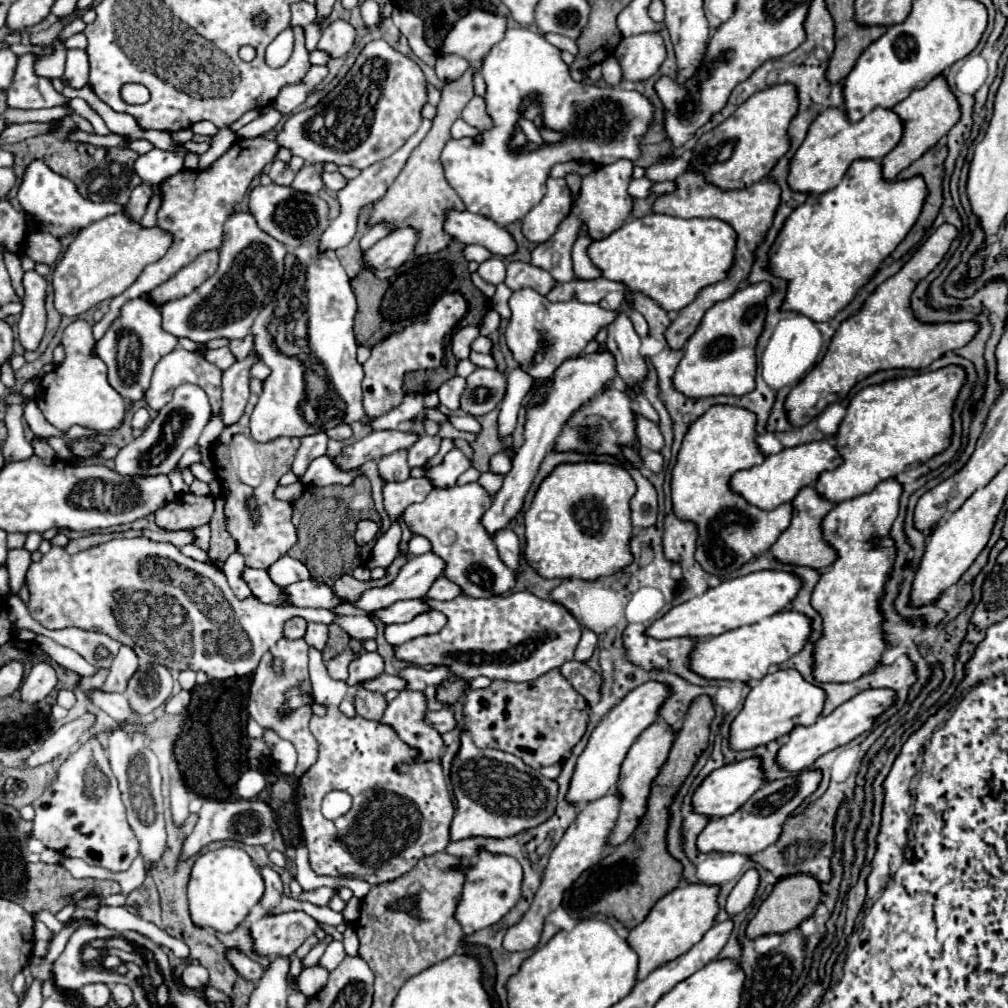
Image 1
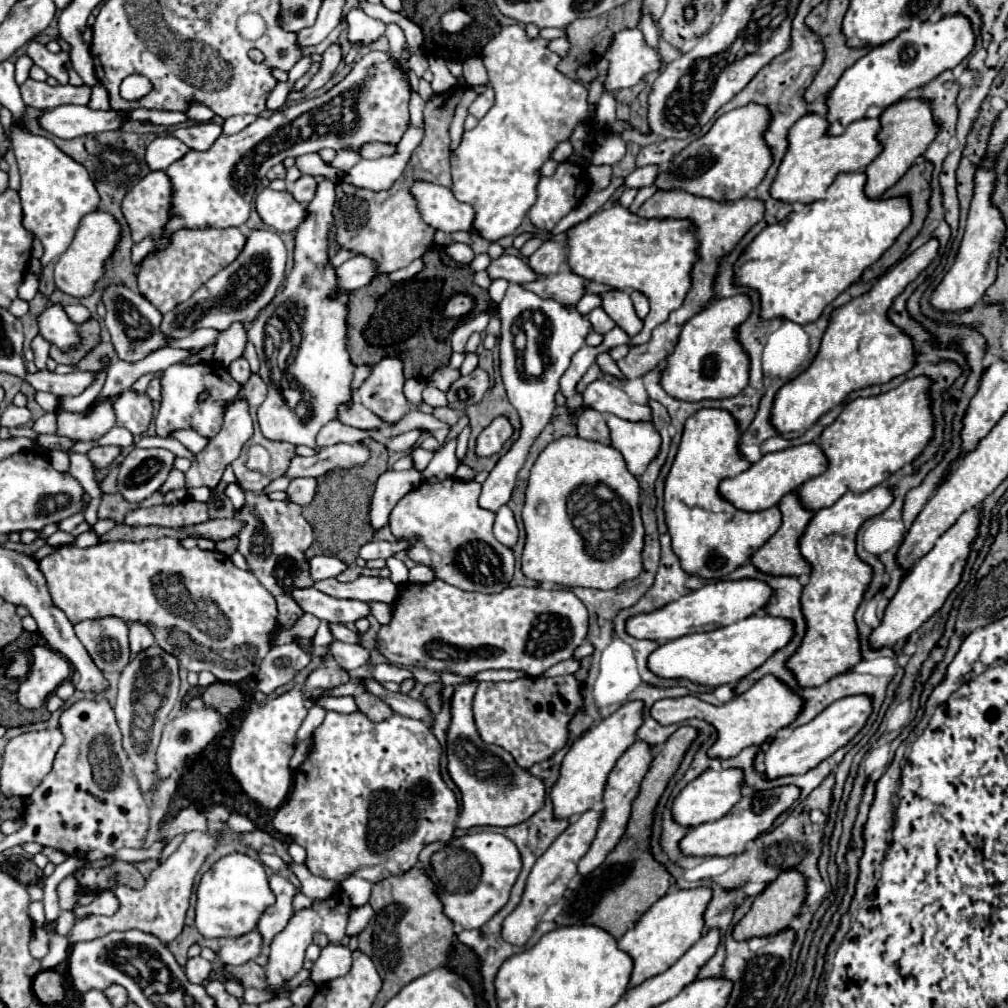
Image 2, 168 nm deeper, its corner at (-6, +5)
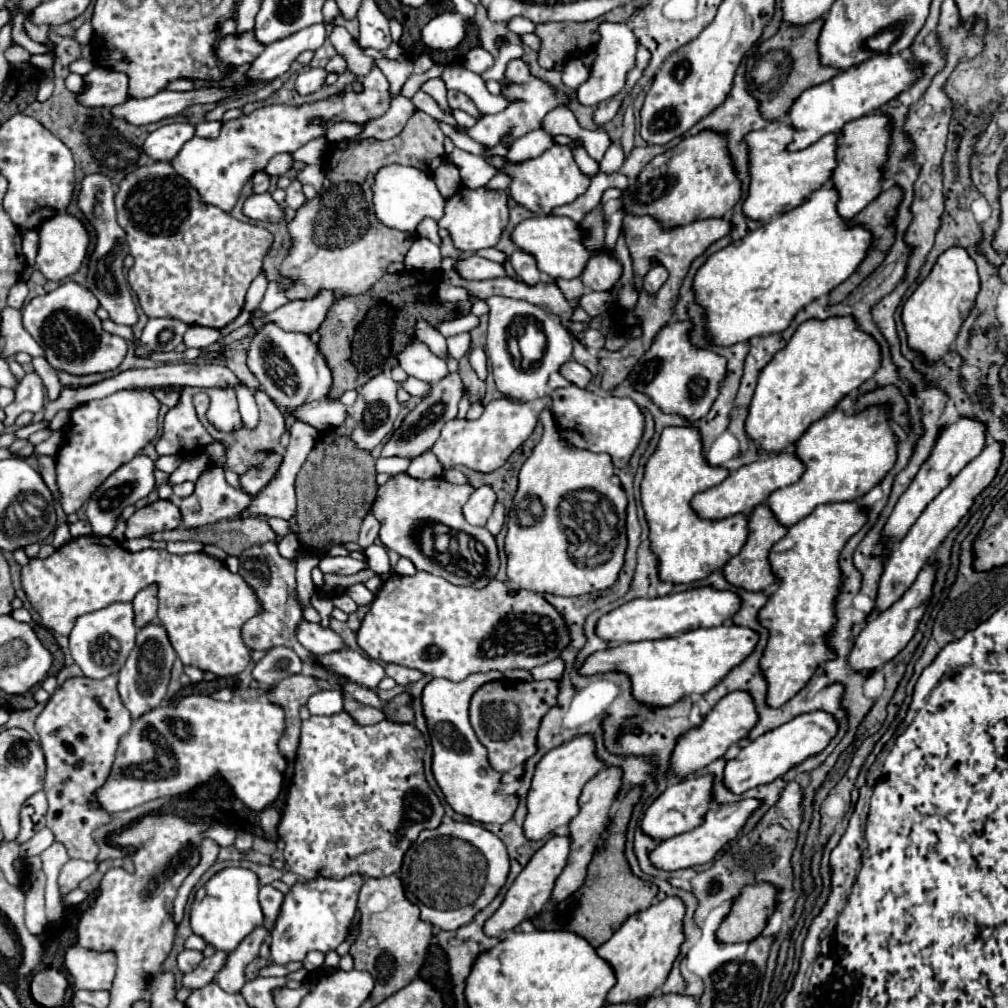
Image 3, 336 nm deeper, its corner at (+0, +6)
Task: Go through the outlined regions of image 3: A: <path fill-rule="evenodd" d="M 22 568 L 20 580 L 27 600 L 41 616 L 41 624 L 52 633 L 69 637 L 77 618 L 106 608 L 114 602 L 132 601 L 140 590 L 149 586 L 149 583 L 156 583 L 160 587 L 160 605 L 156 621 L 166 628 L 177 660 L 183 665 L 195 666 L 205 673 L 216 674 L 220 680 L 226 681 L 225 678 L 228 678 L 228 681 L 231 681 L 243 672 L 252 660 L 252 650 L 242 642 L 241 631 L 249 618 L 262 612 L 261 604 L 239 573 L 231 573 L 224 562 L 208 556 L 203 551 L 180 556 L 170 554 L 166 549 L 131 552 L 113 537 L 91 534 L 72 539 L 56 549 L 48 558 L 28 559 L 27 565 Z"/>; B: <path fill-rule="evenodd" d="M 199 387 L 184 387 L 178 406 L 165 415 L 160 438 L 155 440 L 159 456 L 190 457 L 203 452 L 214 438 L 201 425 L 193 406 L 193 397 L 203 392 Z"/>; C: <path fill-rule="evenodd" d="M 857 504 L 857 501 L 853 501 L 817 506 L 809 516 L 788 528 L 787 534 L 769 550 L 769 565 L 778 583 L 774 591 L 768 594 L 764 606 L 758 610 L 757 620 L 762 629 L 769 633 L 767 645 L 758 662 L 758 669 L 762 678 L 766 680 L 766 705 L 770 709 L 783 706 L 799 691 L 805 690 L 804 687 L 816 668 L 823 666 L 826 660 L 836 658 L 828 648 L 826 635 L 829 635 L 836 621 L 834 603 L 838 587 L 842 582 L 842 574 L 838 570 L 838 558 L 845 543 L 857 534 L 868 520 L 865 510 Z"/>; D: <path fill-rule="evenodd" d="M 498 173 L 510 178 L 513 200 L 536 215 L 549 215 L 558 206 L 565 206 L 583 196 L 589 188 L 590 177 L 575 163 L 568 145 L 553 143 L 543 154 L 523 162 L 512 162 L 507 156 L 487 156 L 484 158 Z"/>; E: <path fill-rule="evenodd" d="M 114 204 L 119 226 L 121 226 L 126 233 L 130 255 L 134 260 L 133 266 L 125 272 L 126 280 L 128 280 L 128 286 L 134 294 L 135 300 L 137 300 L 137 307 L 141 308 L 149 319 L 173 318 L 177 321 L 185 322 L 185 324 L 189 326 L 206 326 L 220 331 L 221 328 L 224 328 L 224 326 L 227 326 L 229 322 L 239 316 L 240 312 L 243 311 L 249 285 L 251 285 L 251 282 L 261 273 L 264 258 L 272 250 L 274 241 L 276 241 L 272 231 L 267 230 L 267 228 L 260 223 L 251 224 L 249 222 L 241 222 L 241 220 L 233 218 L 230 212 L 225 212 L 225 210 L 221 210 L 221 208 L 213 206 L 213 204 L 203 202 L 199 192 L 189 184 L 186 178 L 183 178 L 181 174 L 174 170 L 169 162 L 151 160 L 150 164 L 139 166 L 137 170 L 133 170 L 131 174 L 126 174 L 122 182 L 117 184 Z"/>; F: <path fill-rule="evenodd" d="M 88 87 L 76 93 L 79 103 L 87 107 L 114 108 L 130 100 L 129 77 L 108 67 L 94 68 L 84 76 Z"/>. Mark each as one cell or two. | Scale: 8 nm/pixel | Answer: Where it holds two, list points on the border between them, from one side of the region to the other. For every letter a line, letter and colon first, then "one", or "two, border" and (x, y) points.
A: one
B: one
C: one
D: one
E: one
F: one

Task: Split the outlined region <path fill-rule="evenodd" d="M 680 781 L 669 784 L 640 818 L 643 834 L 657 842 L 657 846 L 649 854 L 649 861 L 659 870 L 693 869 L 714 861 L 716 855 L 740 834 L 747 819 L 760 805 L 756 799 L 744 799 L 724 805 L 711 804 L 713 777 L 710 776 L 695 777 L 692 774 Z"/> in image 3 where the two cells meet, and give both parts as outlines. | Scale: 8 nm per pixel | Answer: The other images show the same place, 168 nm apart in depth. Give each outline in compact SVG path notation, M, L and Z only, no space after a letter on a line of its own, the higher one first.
M692 774L680 781L669 784L667 789L646 808L640 818L640 829L643 834L650 836L657 843L693 830L701 822L705 811L710 808L713 777L706 775L695 777Z
M744 799L724 805L711 804L696 828L657 843L649 854L651 865L659 870L679 871L714 861L716 855L740 834L747 819L754 810L759 809L759 805L759 800L756 799Z

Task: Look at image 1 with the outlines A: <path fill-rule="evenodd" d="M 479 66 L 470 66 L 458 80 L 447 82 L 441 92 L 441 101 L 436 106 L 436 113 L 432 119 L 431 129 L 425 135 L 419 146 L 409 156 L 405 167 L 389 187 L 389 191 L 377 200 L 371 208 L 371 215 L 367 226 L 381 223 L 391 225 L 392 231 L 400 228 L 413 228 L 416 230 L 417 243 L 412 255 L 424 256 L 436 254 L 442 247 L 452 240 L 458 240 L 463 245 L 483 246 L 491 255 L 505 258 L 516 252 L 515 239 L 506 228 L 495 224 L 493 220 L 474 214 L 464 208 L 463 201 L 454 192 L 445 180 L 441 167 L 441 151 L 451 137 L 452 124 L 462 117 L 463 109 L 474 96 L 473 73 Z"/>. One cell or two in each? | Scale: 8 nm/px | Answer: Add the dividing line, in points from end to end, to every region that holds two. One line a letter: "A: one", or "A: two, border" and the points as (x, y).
A: two, border (465, 209), (449, 207), (443, 213), (442, 227), (451, 238)

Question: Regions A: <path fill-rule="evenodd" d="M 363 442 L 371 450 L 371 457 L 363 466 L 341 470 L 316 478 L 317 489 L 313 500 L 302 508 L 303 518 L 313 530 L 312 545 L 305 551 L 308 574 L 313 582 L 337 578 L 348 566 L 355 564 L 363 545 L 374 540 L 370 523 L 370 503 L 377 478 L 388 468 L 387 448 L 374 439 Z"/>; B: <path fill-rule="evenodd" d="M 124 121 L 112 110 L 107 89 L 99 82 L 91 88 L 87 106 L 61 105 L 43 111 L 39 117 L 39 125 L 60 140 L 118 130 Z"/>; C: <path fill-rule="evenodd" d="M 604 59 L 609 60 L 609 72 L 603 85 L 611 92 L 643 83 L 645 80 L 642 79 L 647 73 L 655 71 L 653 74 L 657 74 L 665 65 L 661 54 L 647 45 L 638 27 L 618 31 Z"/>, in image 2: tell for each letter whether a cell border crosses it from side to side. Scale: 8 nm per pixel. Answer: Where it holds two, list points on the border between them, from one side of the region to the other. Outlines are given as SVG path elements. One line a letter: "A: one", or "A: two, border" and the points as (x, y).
A: two, border (308, 558), (319, 554), (335, 556), (347, 566)
B: two, border (86, 106), (95, 110), (112, 110)
C: one

